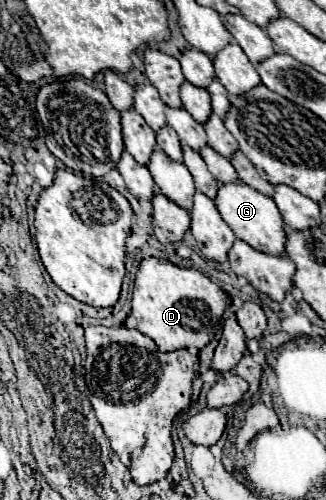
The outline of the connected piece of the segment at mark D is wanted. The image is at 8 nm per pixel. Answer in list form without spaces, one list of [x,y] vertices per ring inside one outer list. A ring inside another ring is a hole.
[[[142,259],[134,279],[132,315],[138,321],[136,329],[154,339],[160,351],[202,349],[214,339],[226,307],[226,293],[204,273],[178,267],[166,259]]]

